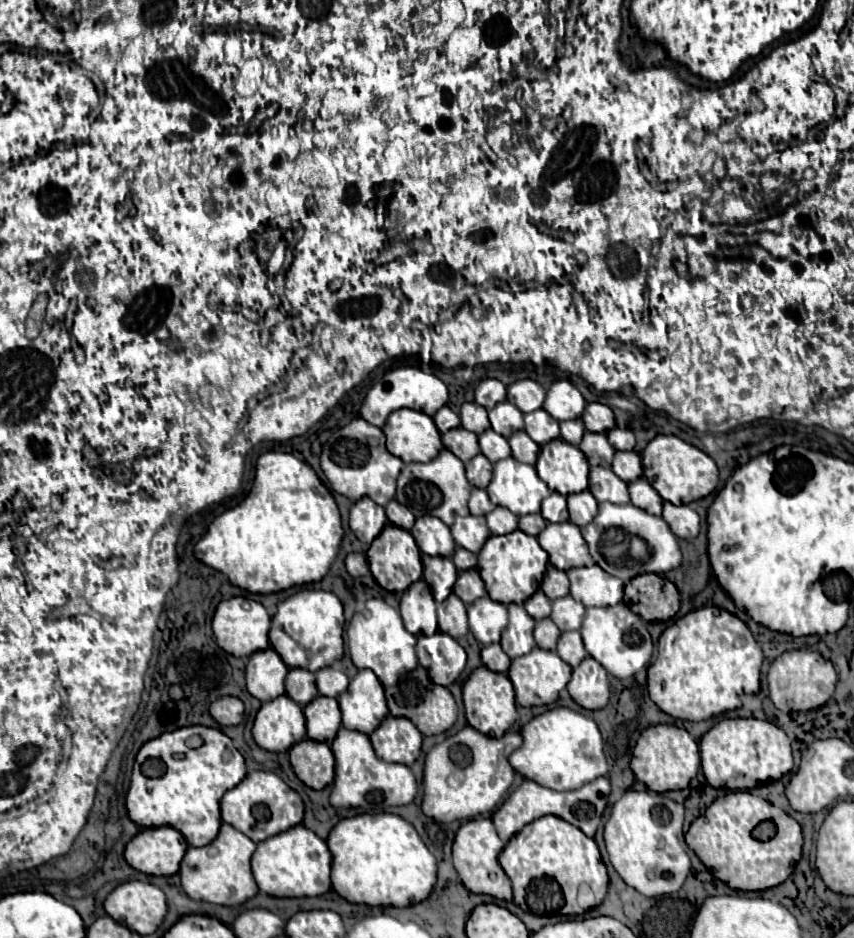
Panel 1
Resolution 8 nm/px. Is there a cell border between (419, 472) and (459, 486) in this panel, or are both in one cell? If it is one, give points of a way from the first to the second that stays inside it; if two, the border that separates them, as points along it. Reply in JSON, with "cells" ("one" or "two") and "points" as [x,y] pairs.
{"cells":"one","points":[[441,483]]}

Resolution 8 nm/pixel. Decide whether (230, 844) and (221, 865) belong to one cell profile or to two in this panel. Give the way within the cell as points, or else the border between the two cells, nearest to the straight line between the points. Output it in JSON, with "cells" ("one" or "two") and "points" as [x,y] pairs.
{"cells":"one","points":[[228,855]]}

